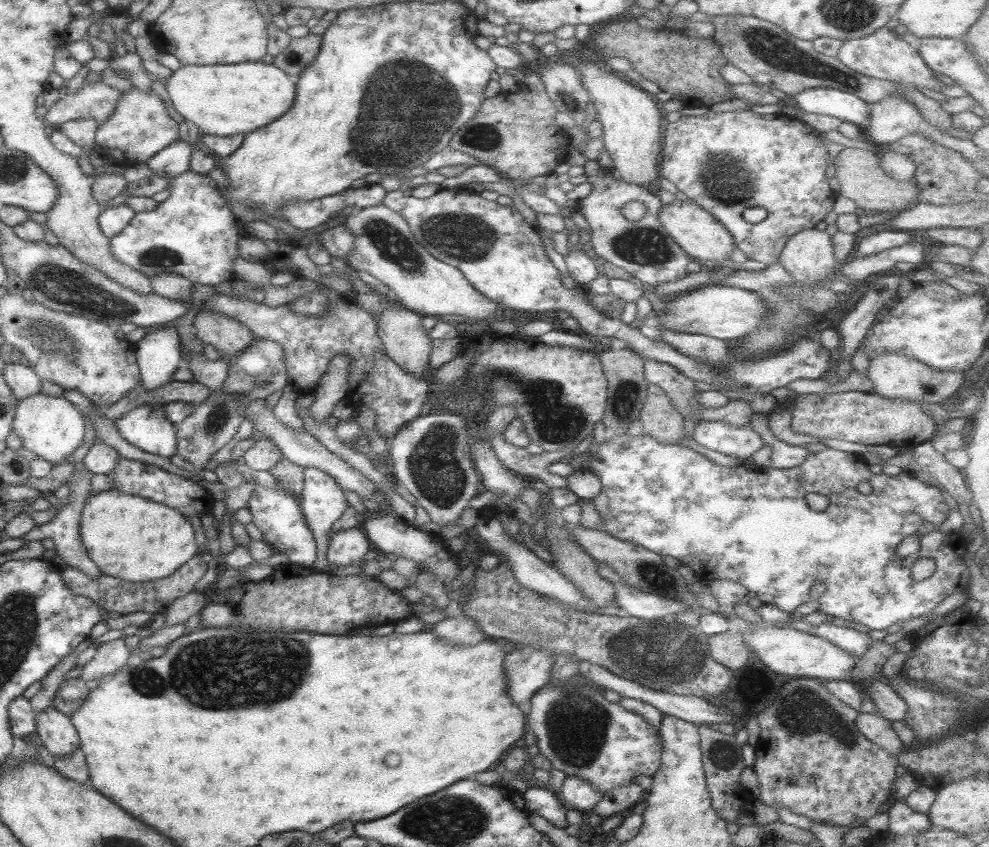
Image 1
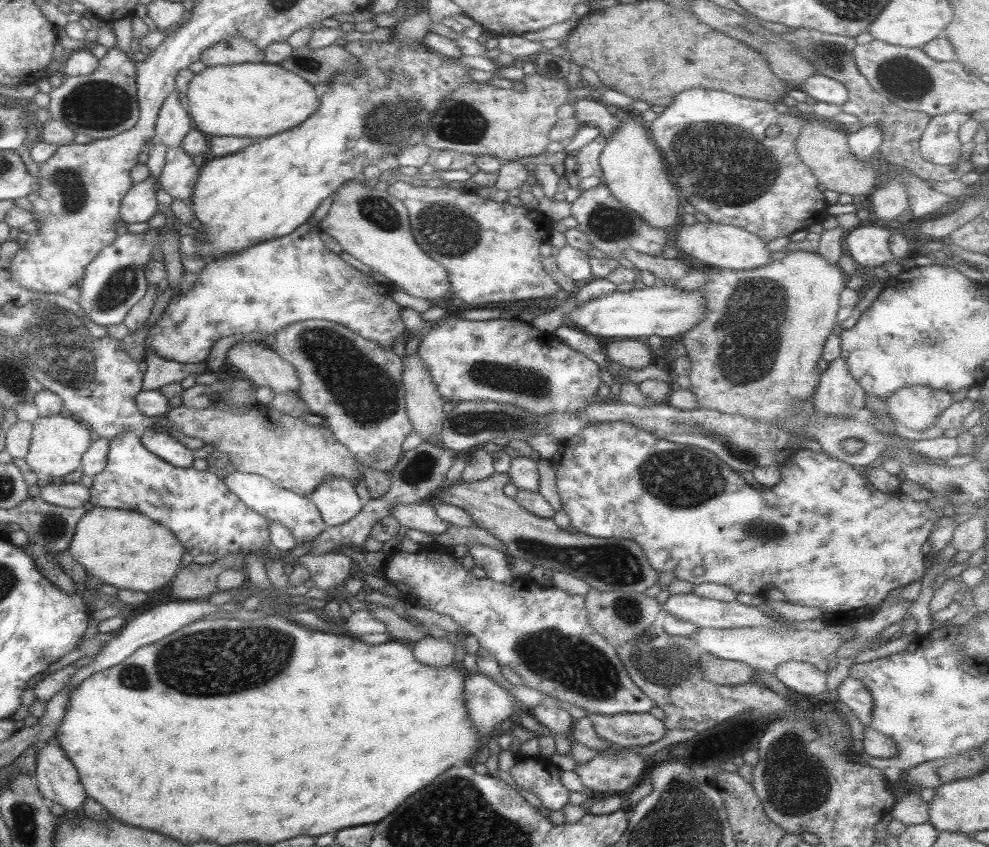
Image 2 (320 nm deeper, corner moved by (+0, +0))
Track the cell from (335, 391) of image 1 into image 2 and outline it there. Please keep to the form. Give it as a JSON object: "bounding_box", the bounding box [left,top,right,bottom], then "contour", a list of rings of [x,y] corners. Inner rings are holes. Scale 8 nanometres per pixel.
{"bounding_box":[307,476,362,527],"contour":[[[328,476],[307,495],[316,506],[324,527],[349,521],[362,507],[354,485],[347,479]]]}

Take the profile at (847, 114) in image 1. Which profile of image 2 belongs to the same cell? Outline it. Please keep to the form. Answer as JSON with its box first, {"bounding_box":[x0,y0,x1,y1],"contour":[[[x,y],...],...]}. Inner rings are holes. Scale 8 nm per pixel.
{"bounding_box":[799,73,847,106],"contour":[[[817,73],[803,80],[799,89],[805,92],[807,96],[811,96],[813,100],[824,102],[825,104],[839,106],[847,98],[846,88],[840,82]]]}

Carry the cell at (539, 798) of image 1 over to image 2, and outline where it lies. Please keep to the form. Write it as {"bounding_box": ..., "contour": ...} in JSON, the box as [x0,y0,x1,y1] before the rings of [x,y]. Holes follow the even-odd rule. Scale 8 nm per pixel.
{"bounding_box":[509,755,570,811],"contour":[[[517,755],[509,776],[517,791],[527,791],[541,802],[543,808],[559,811],[568,803],[570,792],[560,783],[558,772],[557,766],[548,759]]]}

